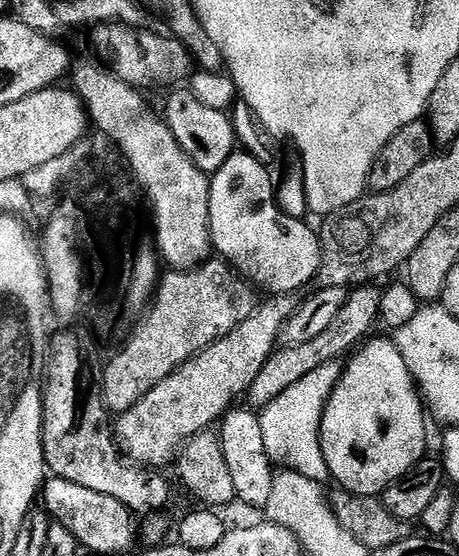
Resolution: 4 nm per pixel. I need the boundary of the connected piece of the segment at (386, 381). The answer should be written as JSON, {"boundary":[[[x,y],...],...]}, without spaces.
{"boundary":[[[369,339],[347,361],[348,365],[343,365],[340,380],[336,383],[332,397],[324,405],[320,445],[326,458],[329,477],[333,481],[336,479],[340,483],[337,485],[343,491],[353,492],[359,496],[379,497],[391,484],[398,482],[398,478],[402,478],[406,470],[413,468],[419,460],[425,459],[427,452],[424,451],[428,448],[428,424],[424,421],[426,408],[422,403],[418,385],[413,380],[398,346],[391,339],[371,340]]]}

